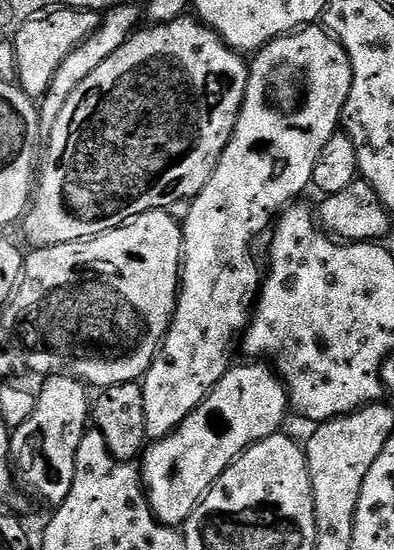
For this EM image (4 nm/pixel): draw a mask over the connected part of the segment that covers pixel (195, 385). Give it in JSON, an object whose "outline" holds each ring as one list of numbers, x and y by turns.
{"outline":[[307,26,299,28,297,32,289,32,286,36,277,36,272,42,268,42,253,53,248,67,250,77,246,87,246,97,236,122,236,130,224,150,212,178,208,178,204,190,200,190,200,194,191,200,191,210,186,222,182,224,182,275,178,305,174,311,166,339,161,341,158,355,155,356,152,366,146,371,145,377,141,381,144,394,146,435,151,441,163,440,168,433,174,432,180,427,184,418,188,418,188,414,192,414,192,410,196,410,196,406,200,406,200,402,204,402,204,398,214,389,216,382,220,382,220,378,226,373,227,368,231,367,230,351,236,348,236,341,239,339,240,333,250,322,252,309,264,279,263,269,261,267,258,269,258,260,254,257,254,239,262,235,265,237,271,231,272,225,280,213,295,203,301,197,298,195,305,188,311,187,310,179,312,170,316,170,316,158,320,158,320,150,324,150,328,138,332,138,334,133,339,131,340,121,343,119,342,111,348,102,348,94,352,90,352,66,348,54,343,50,342,44,322,26]]}

